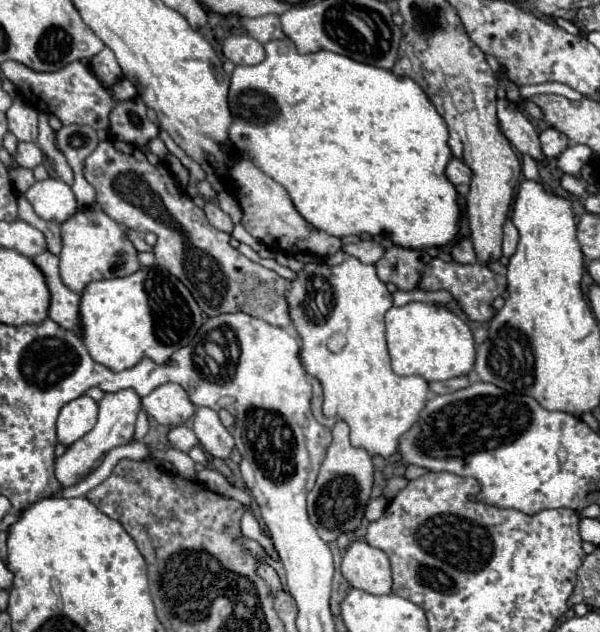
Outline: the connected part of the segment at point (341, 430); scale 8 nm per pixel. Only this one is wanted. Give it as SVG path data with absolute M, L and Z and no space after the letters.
M337 421L333 427L333 441L327 449L327 457L321 465L319 477L311 493L307 495L309 519L315 525L319 537L327 543L335 541L341 533L355 531L361 525L365 505L373 487L373 461L365 449L349 443L349 427L345 421Z

